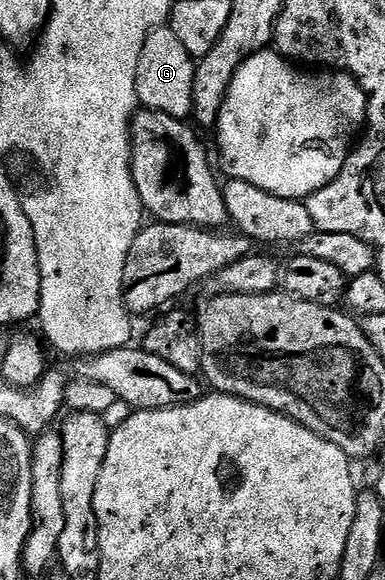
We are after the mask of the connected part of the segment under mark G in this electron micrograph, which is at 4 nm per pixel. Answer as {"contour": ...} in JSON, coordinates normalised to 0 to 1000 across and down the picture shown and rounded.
{"contour":[[[439,47],[397,50],[379,64],[374,88],[364,88],[364,109],[353,116],[353,164],[366,186],[426,191],[426,198],[491,203],[504,193],[504,114],[506,100],[478,88],[468,67],[447,60]]]}

